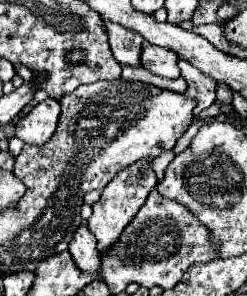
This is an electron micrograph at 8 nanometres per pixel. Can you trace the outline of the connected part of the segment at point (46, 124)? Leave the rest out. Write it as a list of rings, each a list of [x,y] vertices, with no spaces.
[[[56,99],[40,101],[16,123],[16,137],[26,145],[44,145],[56,131],[60,119],[60,103]]]

